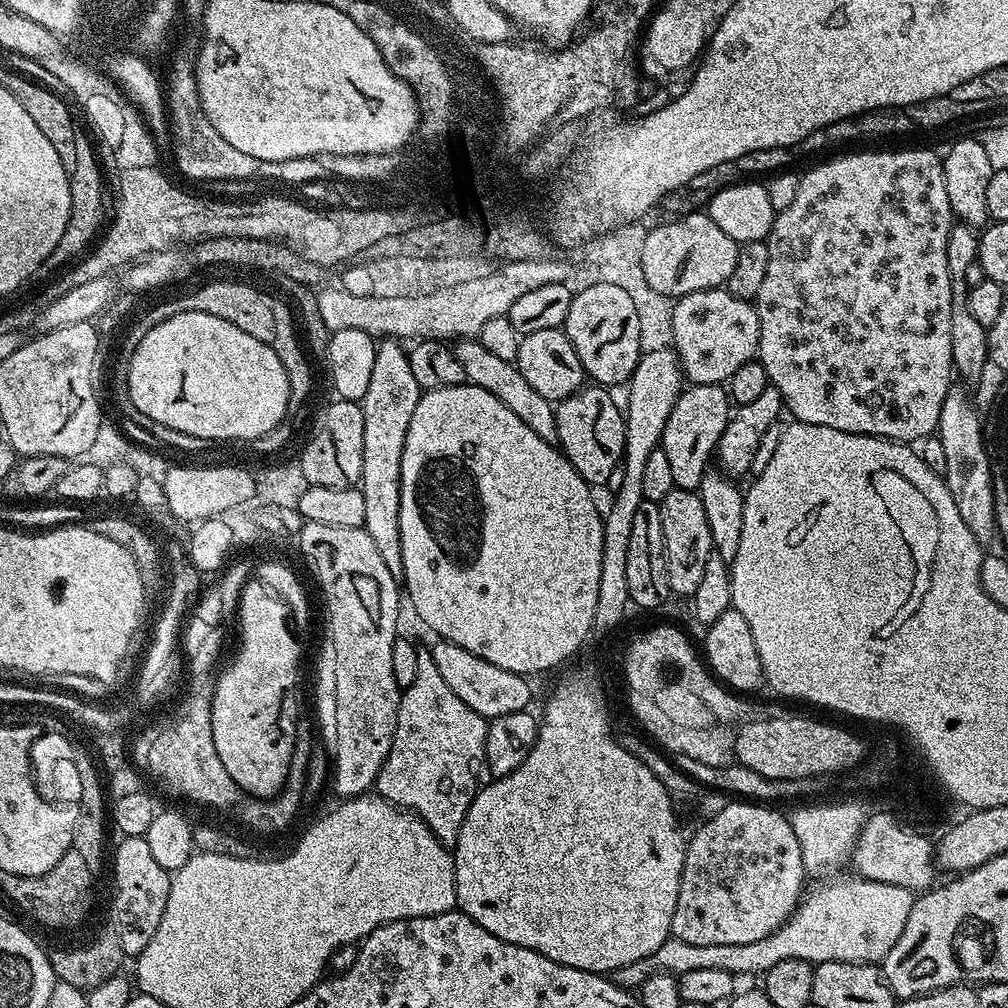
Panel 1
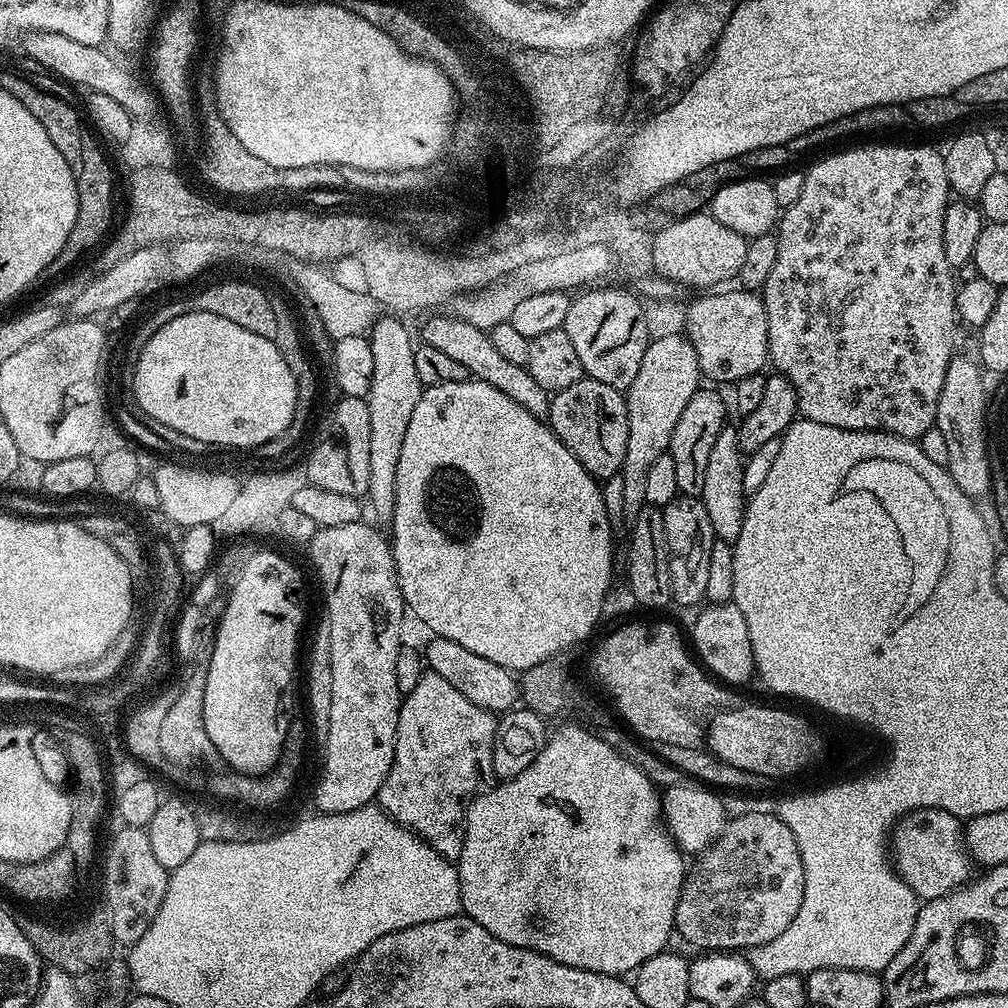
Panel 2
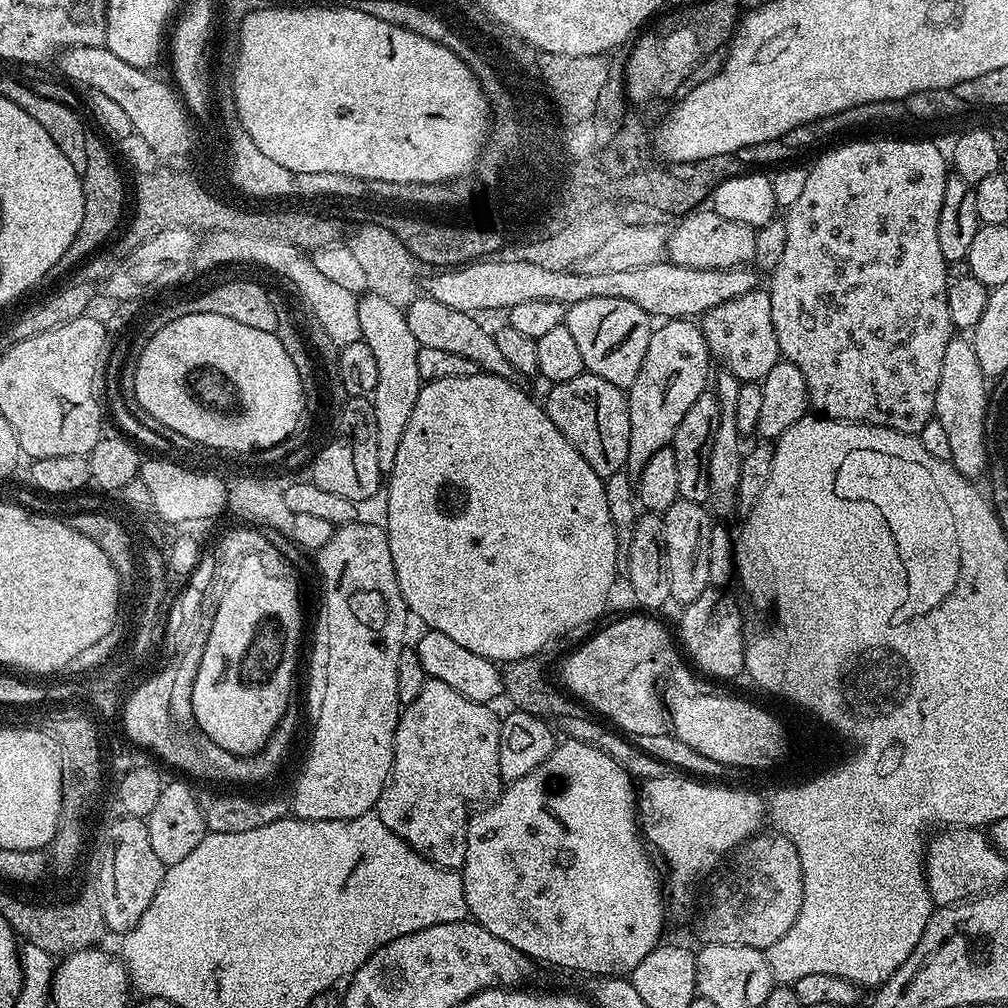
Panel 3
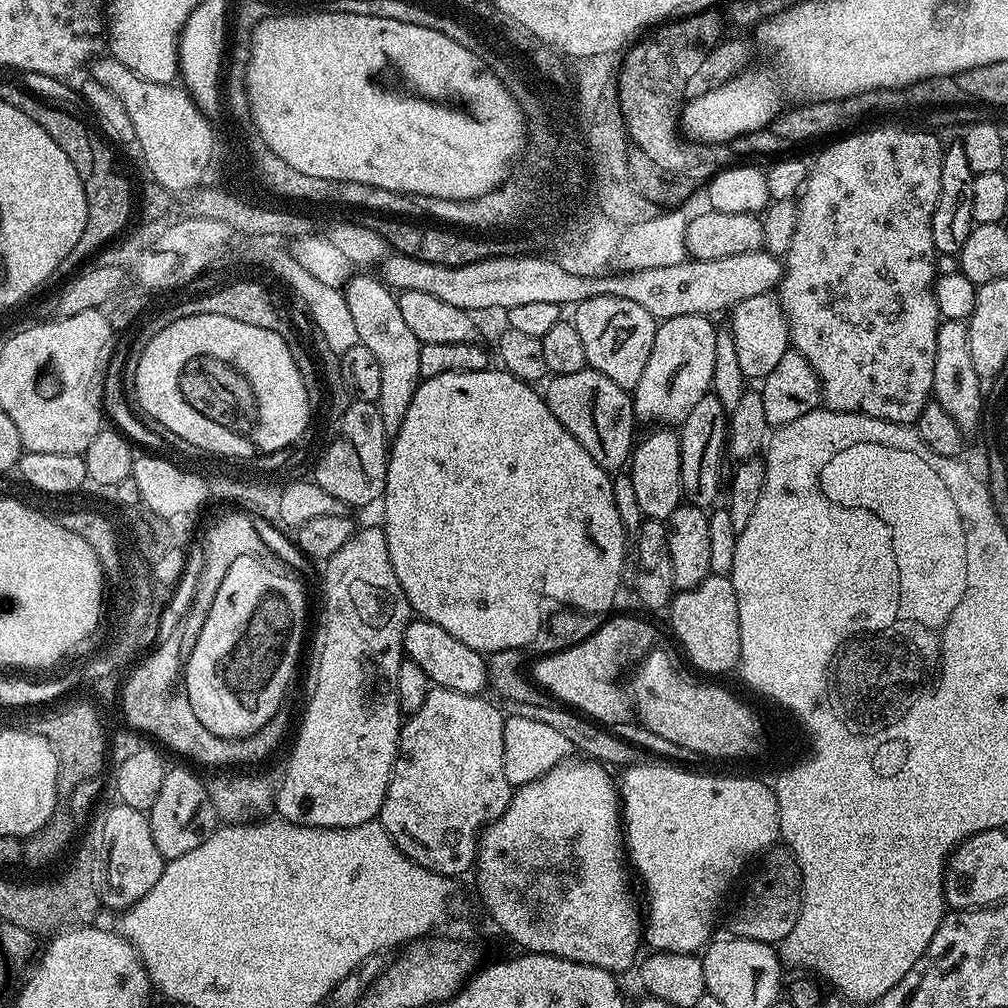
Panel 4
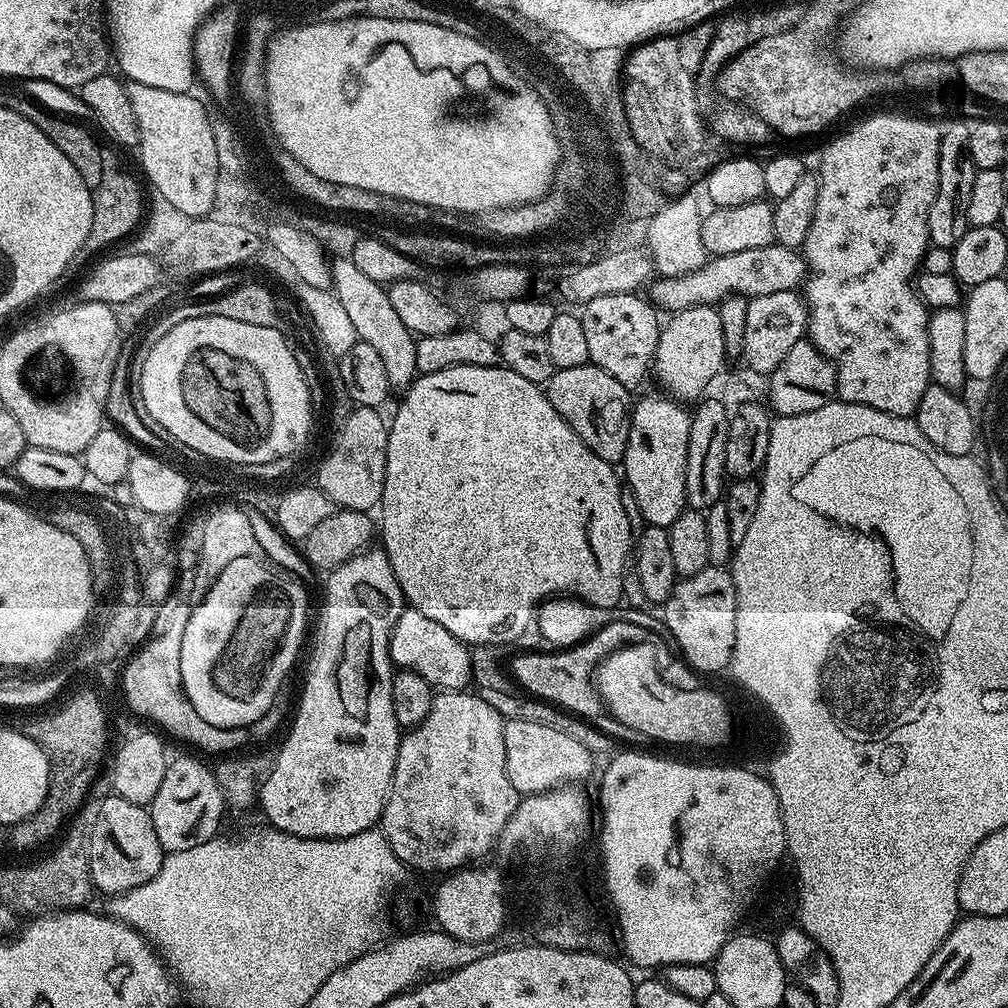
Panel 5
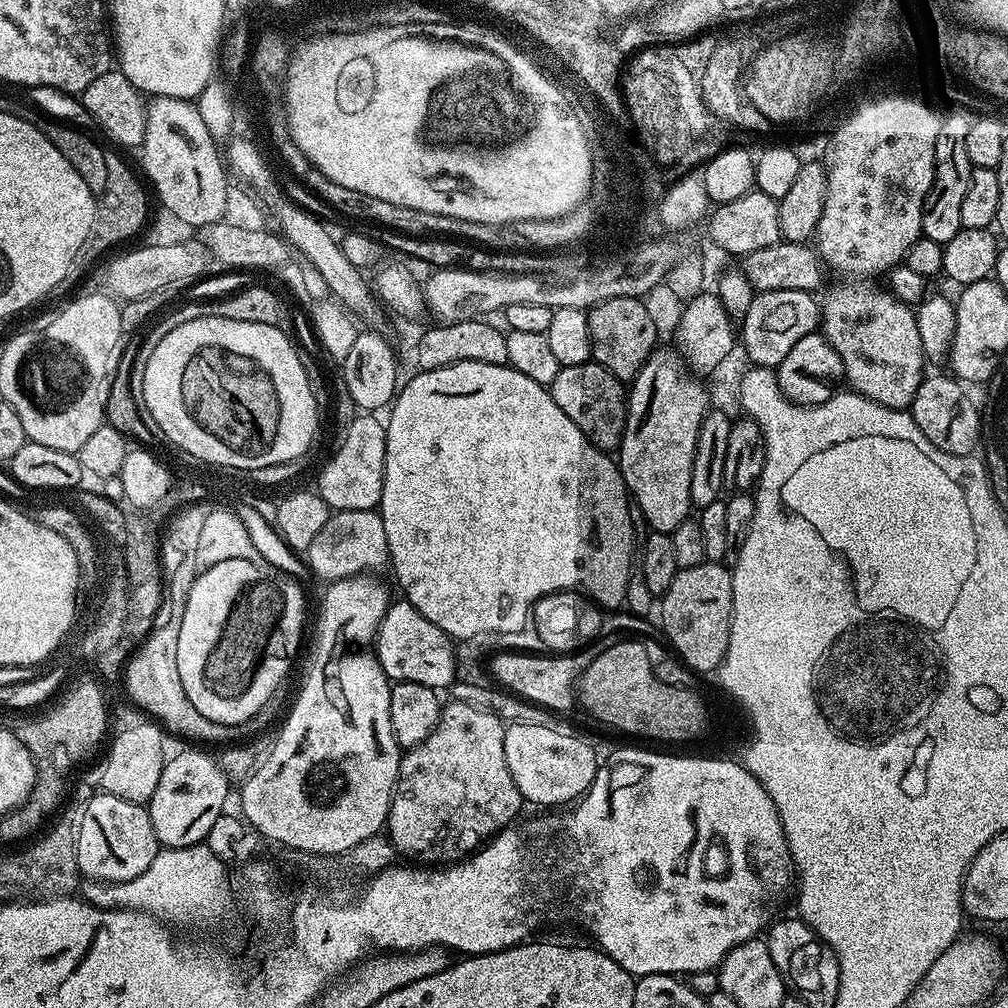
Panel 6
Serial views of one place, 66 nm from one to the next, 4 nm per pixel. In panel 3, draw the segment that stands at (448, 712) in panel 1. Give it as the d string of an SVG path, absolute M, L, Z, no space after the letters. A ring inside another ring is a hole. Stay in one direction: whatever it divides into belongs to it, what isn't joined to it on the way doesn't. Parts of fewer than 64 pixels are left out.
M428 678L418 698L403 705L400 713L392 769L374 815L422 858L443 868L463 869L469 815L474 806L495 800L502 791L498 770L501 717L494 709L458 694L446 682Z

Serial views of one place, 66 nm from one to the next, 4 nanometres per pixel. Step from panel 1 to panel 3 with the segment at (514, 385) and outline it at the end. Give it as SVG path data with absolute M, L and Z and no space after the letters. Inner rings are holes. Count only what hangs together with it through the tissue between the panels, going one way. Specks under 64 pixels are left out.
M420 294L407 306L404 317L421 348L431 346L433 350L447 350L450 354L462 354L464 358L478 362L481 373L489 376L508 378L513 375L514 370L510 362L506 362L506 357L500 353L495 335L491 331L487 332L476 321L479 319L473 313L453 310L452 307L438 302L429 294Z

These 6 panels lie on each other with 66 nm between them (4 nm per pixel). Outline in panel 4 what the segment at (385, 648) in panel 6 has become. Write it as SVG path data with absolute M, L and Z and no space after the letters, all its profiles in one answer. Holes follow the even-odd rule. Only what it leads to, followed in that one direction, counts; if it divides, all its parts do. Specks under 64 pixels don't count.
M416 618L408 623L404 631L403 655L418 662L418 666L426 670L429 681L437 688L449 688L462 694L479 696L489 687L487 659L466 646L466 642L458 642L454 634L446 634L442 626L434 626L434 622L429 620Z

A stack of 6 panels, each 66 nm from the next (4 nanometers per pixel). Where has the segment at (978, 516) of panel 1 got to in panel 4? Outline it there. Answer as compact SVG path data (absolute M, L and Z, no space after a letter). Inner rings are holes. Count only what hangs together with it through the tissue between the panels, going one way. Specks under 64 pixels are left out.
M944 320L938 330L938 347L934 350L934 386L932 394L935 403L942 406L942 410L946 410L946 414L950 414L950 418L954 418L954 422L958 422L961 432L971 434L981 427L982 409L985 404L985 393L981 390L982 381L980 375L974 370L974 362L970 359L970 338L968 337L968 326L963 320Z

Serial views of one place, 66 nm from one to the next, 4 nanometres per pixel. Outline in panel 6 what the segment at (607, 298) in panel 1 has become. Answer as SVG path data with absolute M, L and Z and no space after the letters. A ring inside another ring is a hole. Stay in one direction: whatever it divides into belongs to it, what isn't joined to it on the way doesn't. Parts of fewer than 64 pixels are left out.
M612 297L596 305L588 312L592 360L601 364L621 382L630 382L657 347L658 333L643 299L634 297Z

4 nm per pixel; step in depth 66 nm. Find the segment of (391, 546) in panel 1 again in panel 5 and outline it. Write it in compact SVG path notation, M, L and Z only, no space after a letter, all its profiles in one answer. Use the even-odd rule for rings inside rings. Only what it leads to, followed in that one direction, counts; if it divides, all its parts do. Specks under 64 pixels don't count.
M336 258L331 261L332 286L331 291L336 293L338 301L342 302L346 315L354 324L357 337L363 343L374 346L382 358L382 366L386 369L386 382L389 389L407 390L416 379L416 363L414 362L414 350L417 337L410 330L406 330L402 318L394 310L388 297L388 289L385 285L374 282L350 258Z

